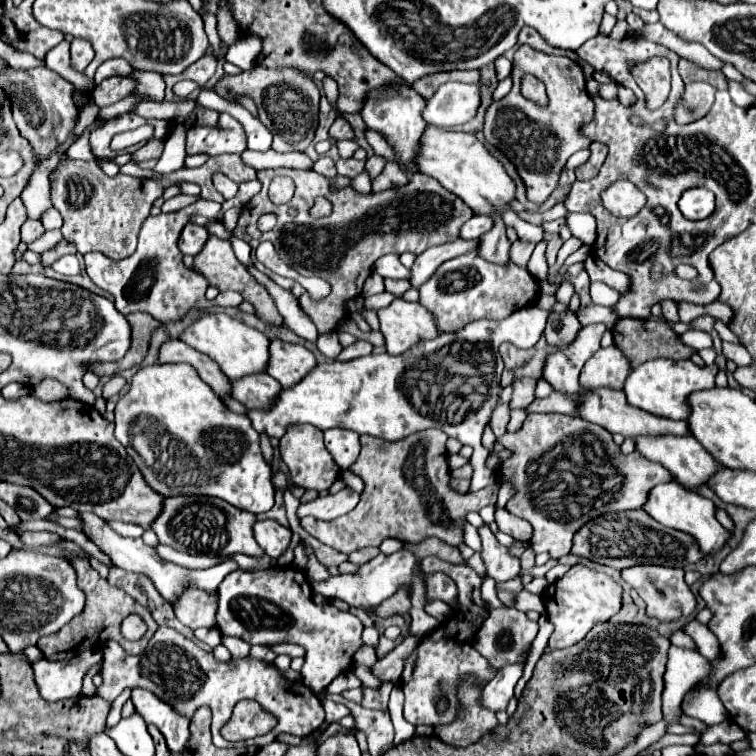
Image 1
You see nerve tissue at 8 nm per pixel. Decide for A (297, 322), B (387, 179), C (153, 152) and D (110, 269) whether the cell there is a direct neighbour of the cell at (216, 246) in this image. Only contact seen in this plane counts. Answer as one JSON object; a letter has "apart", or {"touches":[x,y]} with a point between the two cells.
{"A":{"touches":[272,300]},"B":"apart","C":"apart","D":{"touches":[203,275]}}

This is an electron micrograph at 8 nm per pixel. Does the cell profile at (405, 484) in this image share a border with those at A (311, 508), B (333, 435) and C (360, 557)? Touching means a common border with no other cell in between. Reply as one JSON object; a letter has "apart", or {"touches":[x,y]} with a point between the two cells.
{"A":{"touches":[333,518]},"B":{"touches":[358,453]},"C":{"touches":[363,548]}}

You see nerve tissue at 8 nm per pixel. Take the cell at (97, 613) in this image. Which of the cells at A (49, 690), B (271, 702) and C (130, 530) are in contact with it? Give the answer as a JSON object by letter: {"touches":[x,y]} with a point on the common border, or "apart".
{"A":{"touches":[89,649]},"B":{"touches":[124,648]},"C":"apart"}

